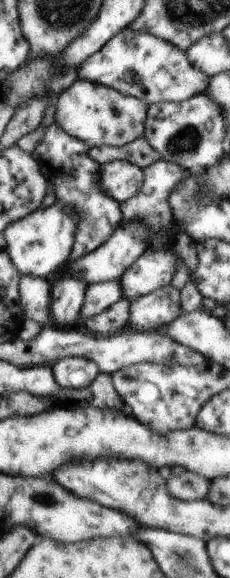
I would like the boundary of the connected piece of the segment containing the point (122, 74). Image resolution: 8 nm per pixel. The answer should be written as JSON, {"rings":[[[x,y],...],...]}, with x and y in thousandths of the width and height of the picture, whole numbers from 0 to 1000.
{"rings":[[[570,45],[504,61],[435,90],[396,97],[348,118],[348,137],[487,149],[583,164],[652,182],[709,176],[809,176],[904,156],[913,133],[870,125],[791,83],[704,69],[657,55],[600,55]]]}

